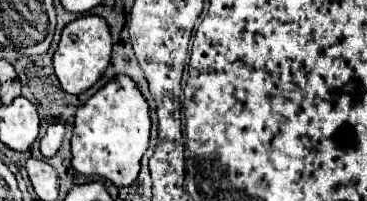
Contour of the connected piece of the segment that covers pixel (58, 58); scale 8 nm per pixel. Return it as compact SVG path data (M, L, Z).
M82 16L62 30L62 38L58 44L58 50L54 52L52 64L54 72L62 84L62 88L68 94L82 94L86 92L108 68L110 64L110 52L112 52L112 38L108 24L100 16Z

